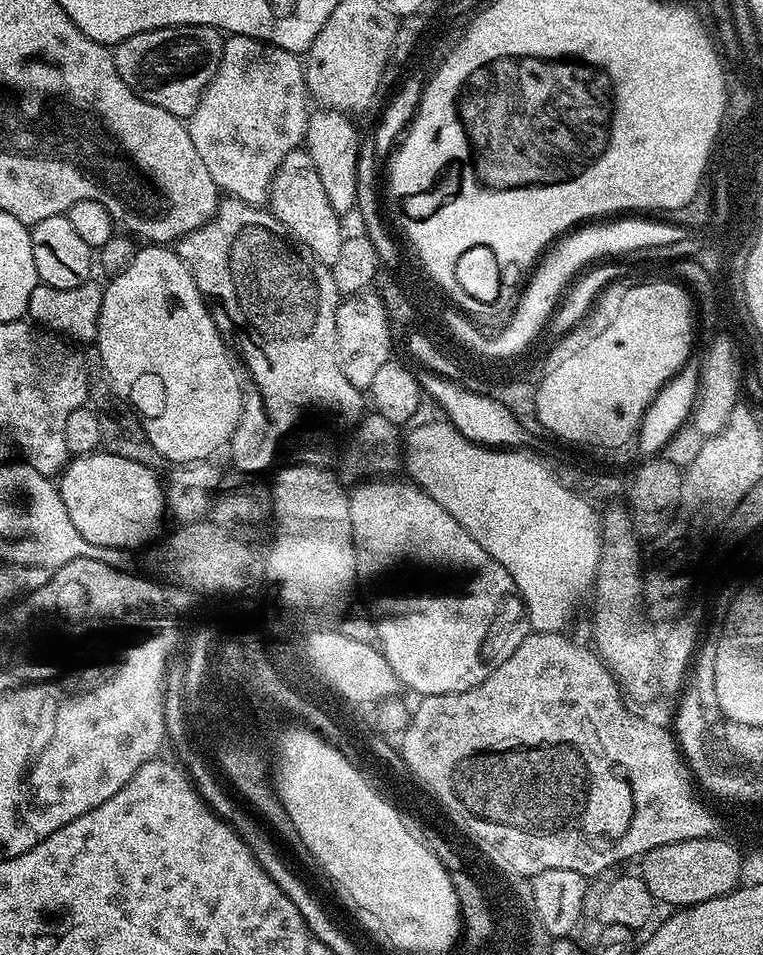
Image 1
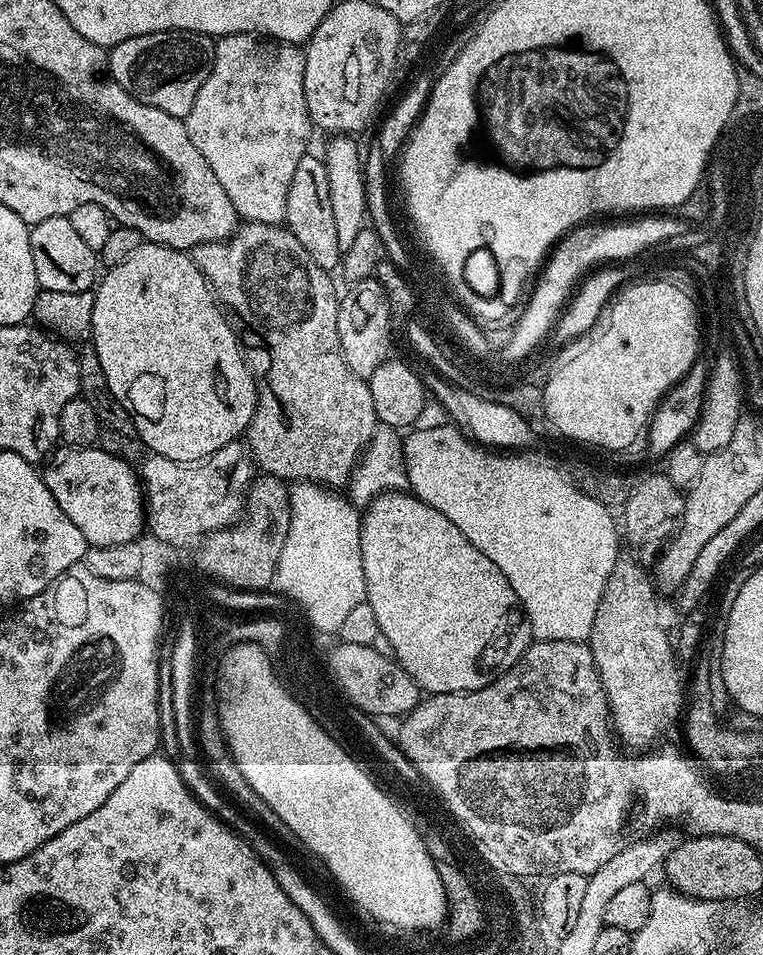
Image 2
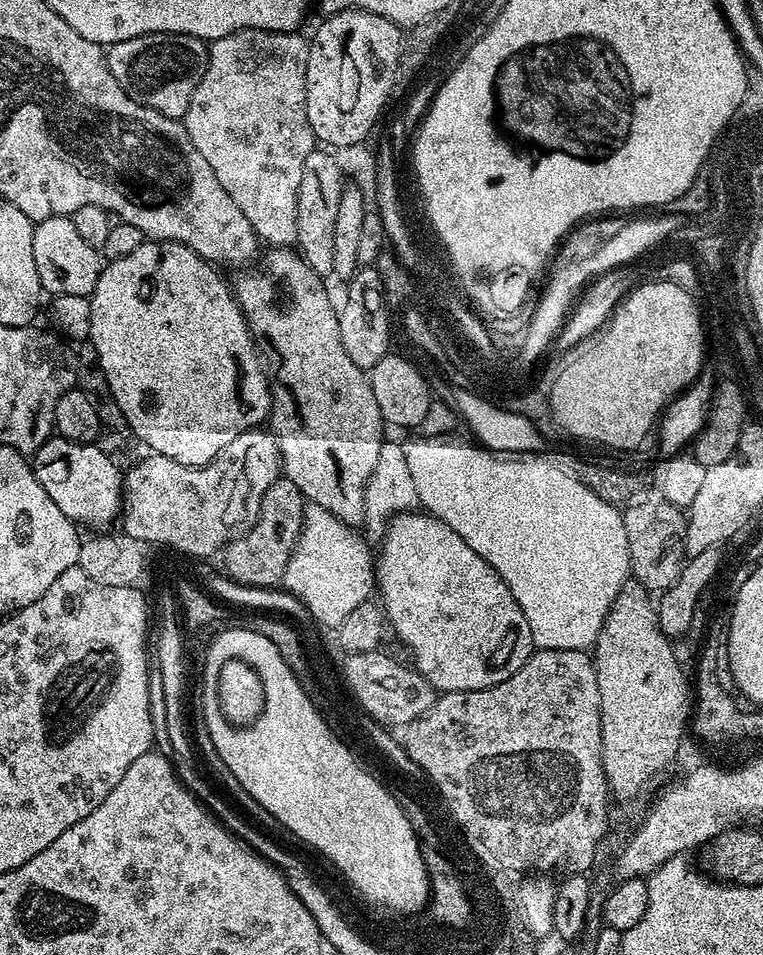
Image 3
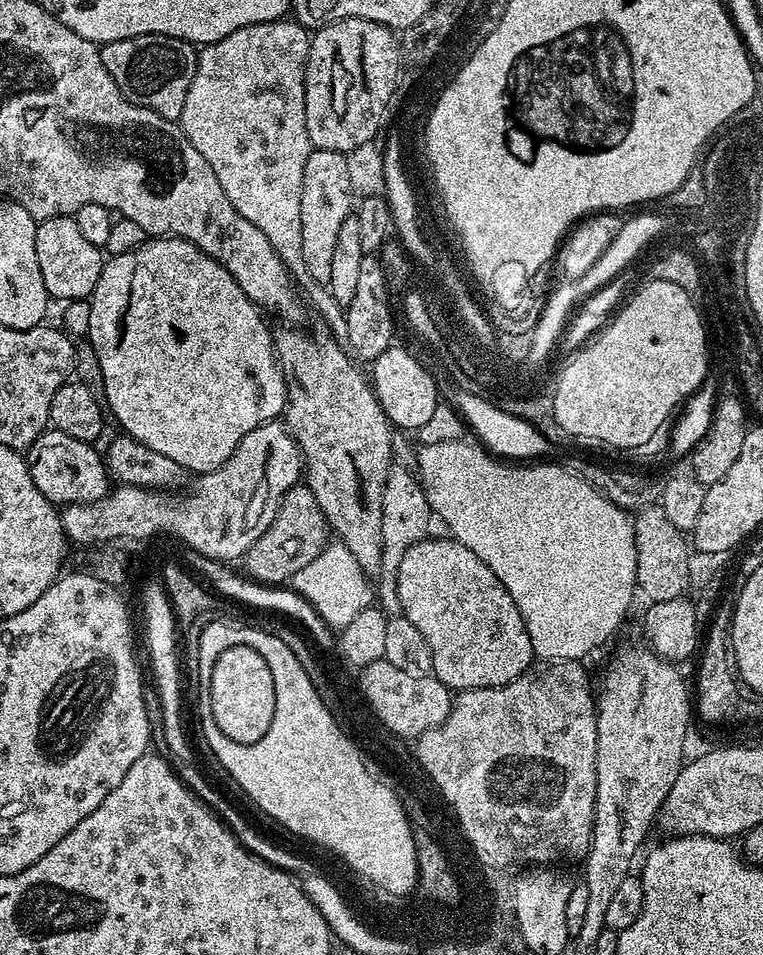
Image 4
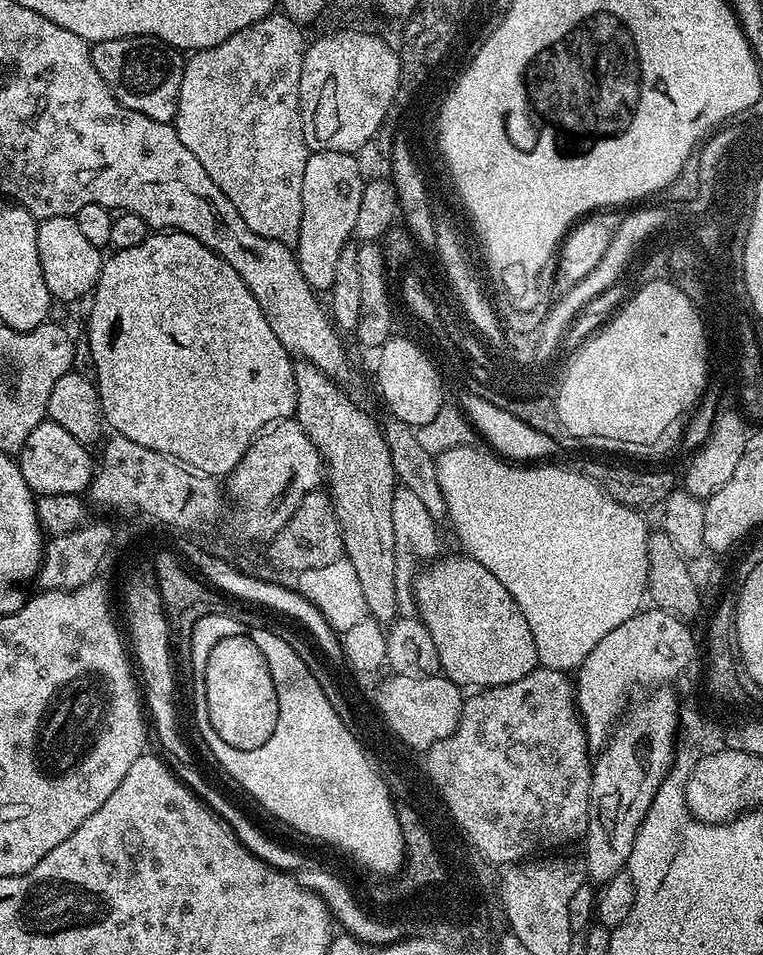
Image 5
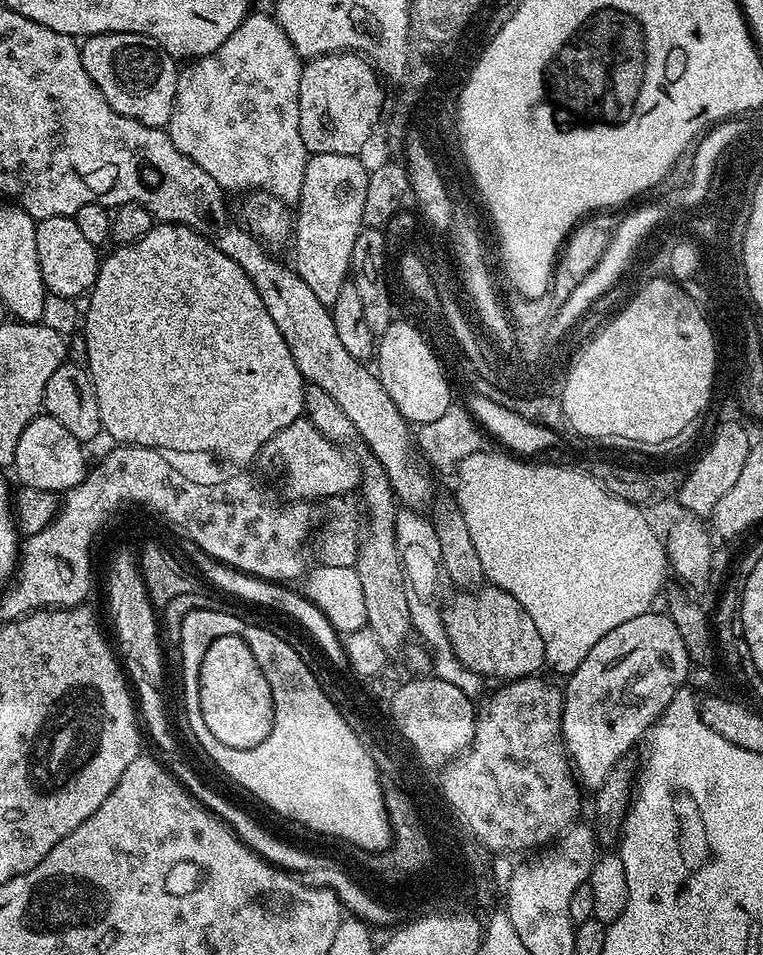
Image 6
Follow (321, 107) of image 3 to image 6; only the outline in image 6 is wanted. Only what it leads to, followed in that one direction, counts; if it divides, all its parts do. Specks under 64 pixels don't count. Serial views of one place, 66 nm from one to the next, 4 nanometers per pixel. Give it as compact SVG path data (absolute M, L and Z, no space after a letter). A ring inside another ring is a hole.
M327 52L324 56L309 59L302 67L300 103L300 129L302 142L310 154L346 154L358 156L366 138L370 138L381 123L380 111L384 108L382 77L358 52Z

